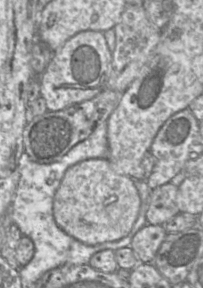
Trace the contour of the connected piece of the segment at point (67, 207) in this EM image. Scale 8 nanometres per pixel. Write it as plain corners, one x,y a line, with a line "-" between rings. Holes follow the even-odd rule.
94,158
81,161
66,170
54,194
53,216
56,224
65,233
86,245
95,246
126,237
138,217
140,205
140,196
133,179
118,174
107,158
-
110,196
116,196
112,203
109,203

